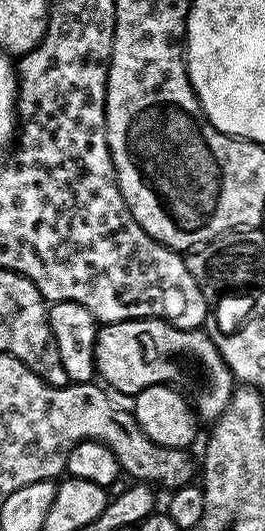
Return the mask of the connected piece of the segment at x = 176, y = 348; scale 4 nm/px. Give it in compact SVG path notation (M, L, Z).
M142 317L136 321L113 321L104 324L102 328L100 328L97 339L95 340L95 372L100 378L103 376L104 382L102 381L102 384L104 386L132 395L139 393L150 385L170 385L182 391L184 394L189 395L189 400L200 418L208 417L208 419L214 419L221 415L221 411L225 411L225 407L229 403L232 393L234 393L237 388L237 382L235 378L232 377L229 367L225 363L225 359L221 359L219 349L215 346L214 340L212 340L210 336L206 337L203 332L204 330L202 328L182 329L181 327L173 327L169 322L159 320L158 317Z

